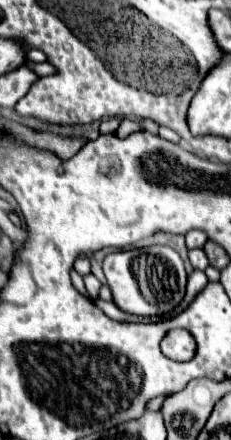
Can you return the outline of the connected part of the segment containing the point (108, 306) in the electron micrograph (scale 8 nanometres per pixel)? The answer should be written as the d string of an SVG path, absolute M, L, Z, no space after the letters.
M96 300L94 302L108 318L116 320L116 322L142 322L142 318L136 318L136 316L130 316L126 312L122 312L114 302L104 302L104 300Z

